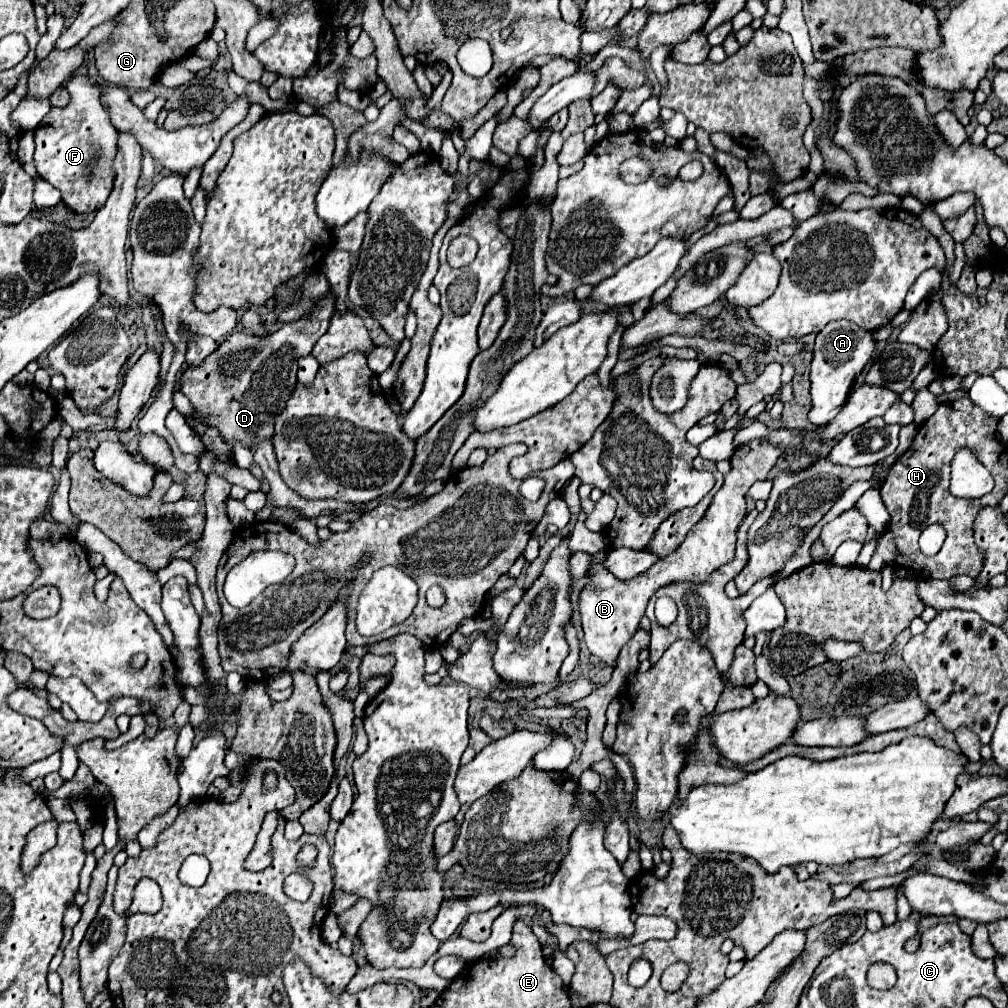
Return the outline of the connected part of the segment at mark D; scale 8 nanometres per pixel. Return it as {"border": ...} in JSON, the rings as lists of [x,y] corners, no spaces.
{"border":[[[329,294],[299,324],[285,324],[267,336],[233,332],[201,364],[187,366],[179,378],[179,390],[191,400],[197,420],[213,426],[231,450],[235,442],[251,446],[271,440],[275,420],[297,386],[297,360],[309,356],[315,342],[327,332],[333,308],[335,296]]]}

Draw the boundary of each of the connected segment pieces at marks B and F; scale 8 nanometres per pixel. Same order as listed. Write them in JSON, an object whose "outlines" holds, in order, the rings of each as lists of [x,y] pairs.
{"outlines":[[[[755,438],[749,444],[743,444],[735,450],[731,456],[731,472],[725,476],[723,488],[715,494],[709,510],[705,516],[695,524],[685,538],[685,542],[667,558],[657,560],[647,572],[631,578],[631,580],[619,580],[615,578],[603,562],[597,562],[595,558],[589,562],[589,582],[579,592],[578,602],[581,624],[585,632],[585,644],[603,662],[609,666],[617,664],[621,648],[629,642],[629,638],[639,630],[639,622],[645,616],[645,608],[649,604],[649,598],[667,584],[673,582],[693,582],[701,584],[709,578],[711,572],[717,568],[729,564],[735,556],[735,540],[737,540],[737,528],[741,520],[745,518],[745,494],[747,490],[757,482],[765,480],[769,470],[775,466],[777,458],[783,454],[781,448],[775,448],[765,438]]],[[[73,76],[67,82],[71,102],[65,108],[51,108],[35,128],[35,166],[43,180],[61,190],[63,202],[75,212],[101,208],[113,188],[113,156],[117,154],[117,130],[101,108],[97,82],[87,76]]]]}

